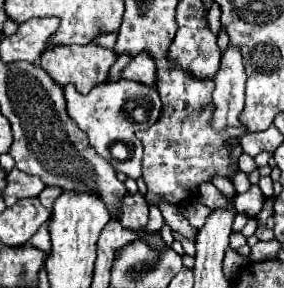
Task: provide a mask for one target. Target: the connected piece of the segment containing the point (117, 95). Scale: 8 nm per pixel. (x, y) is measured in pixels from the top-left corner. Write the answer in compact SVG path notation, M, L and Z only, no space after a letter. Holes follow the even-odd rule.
M119 79L115 83L101 83L99 87L93 87L87 95L81 95L75 85L65 85L65 99L67 99L67 113L69 117L89 135L91 147L107 159L117 171L125 173L127 177L141 177L141 143L135 137L137 131L149 129L161 113L161 99L159 93L143 83L137 81L125 81ZM115 143L123 143L129 149L129 155L125 161L119 161L111 155L111 147Z

